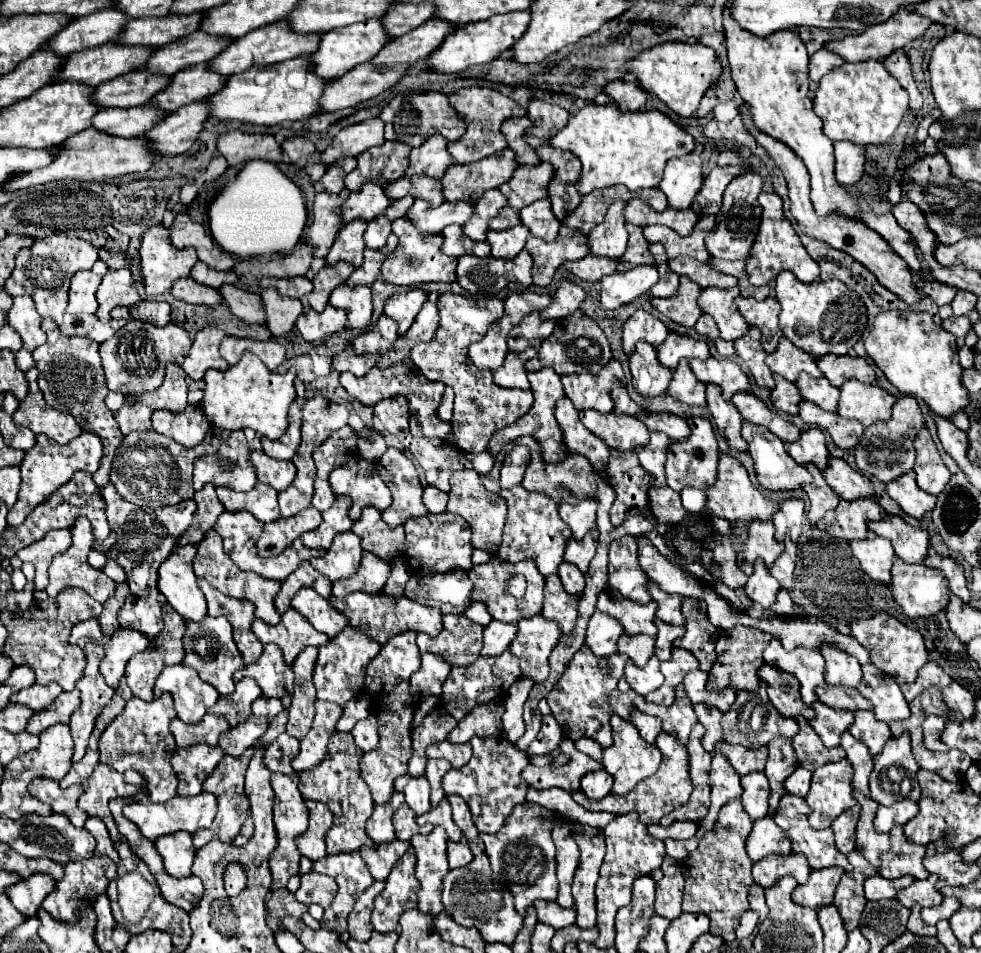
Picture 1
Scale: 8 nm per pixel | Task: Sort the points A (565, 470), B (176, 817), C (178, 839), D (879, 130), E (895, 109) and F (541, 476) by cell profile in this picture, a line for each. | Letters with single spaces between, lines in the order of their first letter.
A F
B
C
D E

